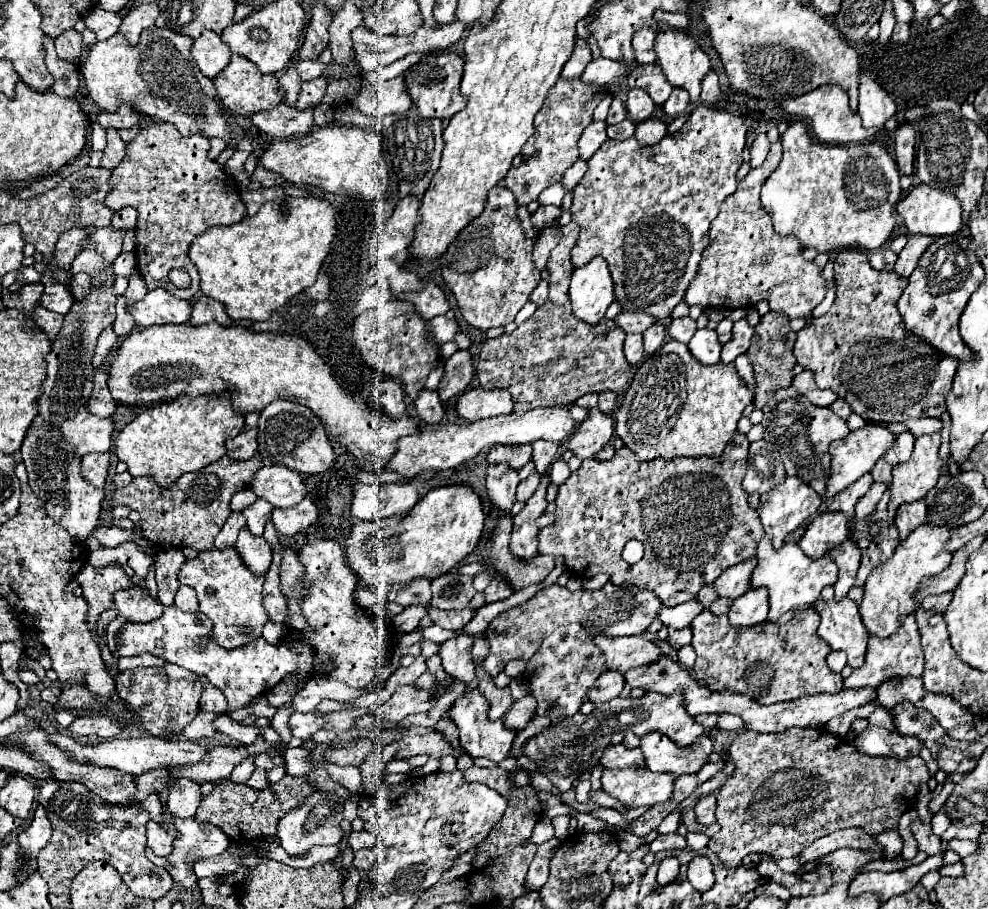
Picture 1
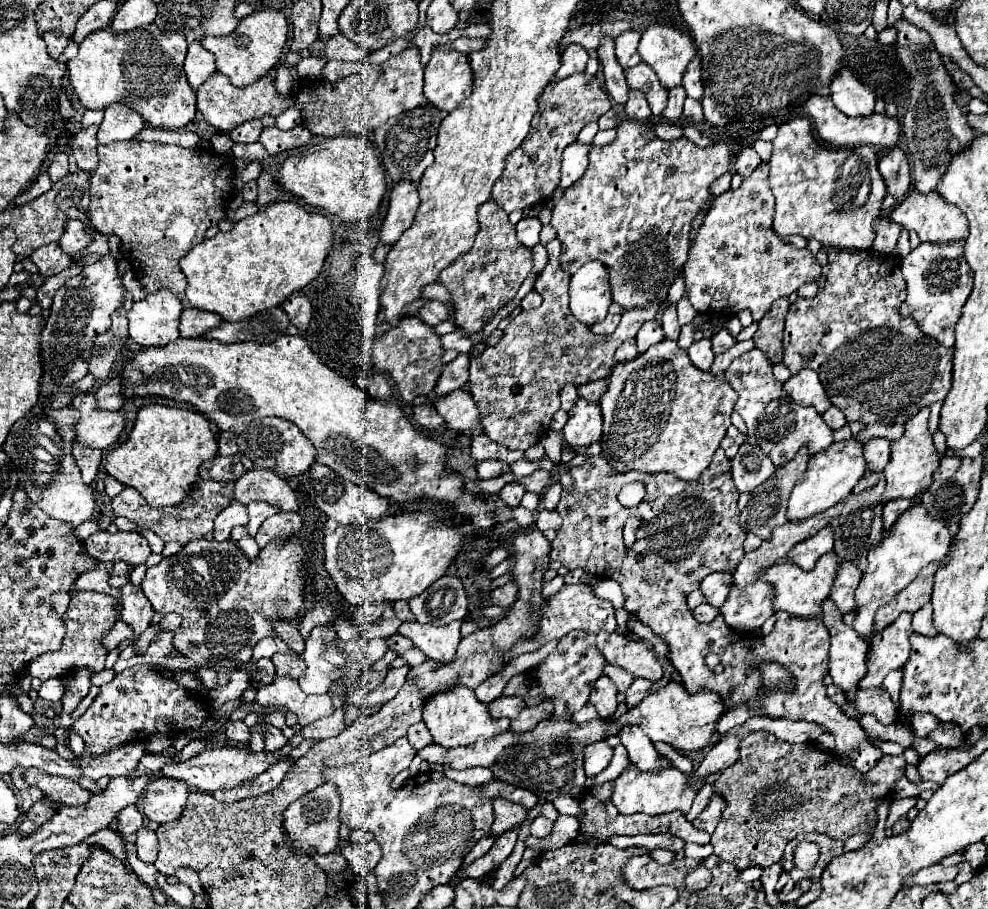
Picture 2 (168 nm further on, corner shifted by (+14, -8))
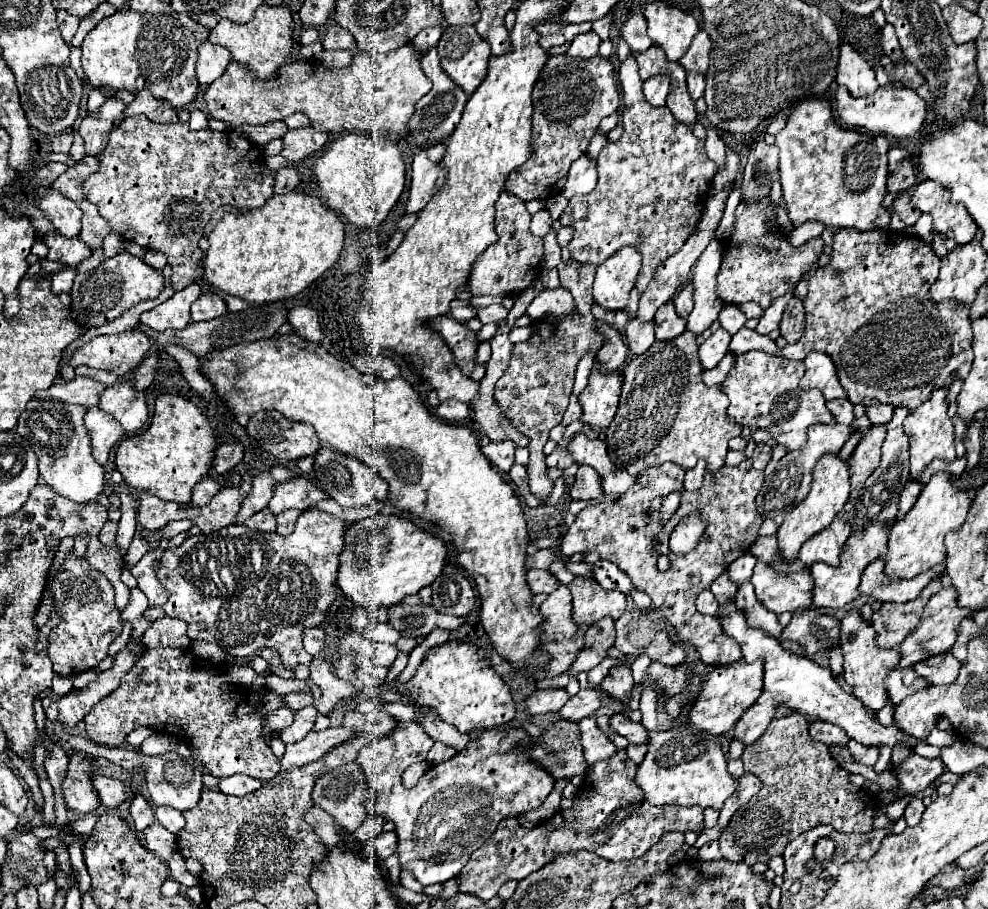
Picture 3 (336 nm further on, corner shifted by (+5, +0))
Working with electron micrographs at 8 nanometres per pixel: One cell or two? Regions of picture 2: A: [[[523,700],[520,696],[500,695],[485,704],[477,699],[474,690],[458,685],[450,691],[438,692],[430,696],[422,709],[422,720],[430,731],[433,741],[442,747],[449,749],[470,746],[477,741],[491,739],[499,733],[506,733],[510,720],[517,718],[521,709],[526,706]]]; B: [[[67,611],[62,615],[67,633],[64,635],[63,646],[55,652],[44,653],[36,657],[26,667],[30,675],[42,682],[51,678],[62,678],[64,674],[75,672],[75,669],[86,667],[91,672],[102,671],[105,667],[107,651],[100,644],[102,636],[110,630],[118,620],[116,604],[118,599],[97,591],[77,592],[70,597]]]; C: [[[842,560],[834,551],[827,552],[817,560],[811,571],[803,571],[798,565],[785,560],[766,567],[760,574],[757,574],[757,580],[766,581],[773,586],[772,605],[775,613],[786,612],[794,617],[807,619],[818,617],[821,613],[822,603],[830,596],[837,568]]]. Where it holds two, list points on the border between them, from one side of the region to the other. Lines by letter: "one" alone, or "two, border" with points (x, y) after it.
A: two, border (487, 704), (488, 712), (495, 718), (505, 717), (509, 720)
B: one
C: one

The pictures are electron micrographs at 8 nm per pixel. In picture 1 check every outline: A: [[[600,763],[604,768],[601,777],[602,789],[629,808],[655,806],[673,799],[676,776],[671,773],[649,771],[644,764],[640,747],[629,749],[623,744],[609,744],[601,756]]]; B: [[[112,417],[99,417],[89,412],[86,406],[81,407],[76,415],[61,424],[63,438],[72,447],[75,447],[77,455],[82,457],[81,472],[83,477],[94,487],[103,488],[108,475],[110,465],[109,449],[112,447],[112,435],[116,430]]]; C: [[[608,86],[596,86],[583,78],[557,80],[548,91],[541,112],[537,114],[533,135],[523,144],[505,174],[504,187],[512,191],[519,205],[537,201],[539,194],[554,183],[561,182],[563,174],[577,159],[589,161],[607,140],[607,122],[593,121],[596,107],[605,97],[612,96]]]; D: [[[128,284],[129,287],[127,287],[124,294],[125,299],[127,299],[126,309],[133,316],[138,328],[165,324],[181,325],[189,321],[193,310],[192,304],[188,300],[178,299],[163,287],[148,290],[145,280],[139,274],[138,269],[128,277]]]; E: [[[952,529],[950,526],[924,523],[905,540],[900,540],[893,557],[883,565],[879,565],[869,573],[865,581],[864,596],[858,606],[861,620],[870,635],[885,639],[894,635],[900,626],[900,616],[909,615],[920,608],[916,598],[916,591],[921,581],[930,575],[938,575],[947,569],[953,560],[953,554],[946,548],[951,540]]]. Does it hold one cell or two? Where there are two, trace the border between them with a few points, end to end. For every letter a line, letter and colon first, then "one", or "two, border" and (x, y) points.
A: two, border (644, 765), (634, 764), (622, 768), (604, 768)
B: two, border (108, 452), (88, 452), (82, 458)
C: two, border (592, 120), (582, 131), (577, 141), (578, 155), (580, 157)
D: two, border (148, 290), (138, 301), (128, 310)
E: one

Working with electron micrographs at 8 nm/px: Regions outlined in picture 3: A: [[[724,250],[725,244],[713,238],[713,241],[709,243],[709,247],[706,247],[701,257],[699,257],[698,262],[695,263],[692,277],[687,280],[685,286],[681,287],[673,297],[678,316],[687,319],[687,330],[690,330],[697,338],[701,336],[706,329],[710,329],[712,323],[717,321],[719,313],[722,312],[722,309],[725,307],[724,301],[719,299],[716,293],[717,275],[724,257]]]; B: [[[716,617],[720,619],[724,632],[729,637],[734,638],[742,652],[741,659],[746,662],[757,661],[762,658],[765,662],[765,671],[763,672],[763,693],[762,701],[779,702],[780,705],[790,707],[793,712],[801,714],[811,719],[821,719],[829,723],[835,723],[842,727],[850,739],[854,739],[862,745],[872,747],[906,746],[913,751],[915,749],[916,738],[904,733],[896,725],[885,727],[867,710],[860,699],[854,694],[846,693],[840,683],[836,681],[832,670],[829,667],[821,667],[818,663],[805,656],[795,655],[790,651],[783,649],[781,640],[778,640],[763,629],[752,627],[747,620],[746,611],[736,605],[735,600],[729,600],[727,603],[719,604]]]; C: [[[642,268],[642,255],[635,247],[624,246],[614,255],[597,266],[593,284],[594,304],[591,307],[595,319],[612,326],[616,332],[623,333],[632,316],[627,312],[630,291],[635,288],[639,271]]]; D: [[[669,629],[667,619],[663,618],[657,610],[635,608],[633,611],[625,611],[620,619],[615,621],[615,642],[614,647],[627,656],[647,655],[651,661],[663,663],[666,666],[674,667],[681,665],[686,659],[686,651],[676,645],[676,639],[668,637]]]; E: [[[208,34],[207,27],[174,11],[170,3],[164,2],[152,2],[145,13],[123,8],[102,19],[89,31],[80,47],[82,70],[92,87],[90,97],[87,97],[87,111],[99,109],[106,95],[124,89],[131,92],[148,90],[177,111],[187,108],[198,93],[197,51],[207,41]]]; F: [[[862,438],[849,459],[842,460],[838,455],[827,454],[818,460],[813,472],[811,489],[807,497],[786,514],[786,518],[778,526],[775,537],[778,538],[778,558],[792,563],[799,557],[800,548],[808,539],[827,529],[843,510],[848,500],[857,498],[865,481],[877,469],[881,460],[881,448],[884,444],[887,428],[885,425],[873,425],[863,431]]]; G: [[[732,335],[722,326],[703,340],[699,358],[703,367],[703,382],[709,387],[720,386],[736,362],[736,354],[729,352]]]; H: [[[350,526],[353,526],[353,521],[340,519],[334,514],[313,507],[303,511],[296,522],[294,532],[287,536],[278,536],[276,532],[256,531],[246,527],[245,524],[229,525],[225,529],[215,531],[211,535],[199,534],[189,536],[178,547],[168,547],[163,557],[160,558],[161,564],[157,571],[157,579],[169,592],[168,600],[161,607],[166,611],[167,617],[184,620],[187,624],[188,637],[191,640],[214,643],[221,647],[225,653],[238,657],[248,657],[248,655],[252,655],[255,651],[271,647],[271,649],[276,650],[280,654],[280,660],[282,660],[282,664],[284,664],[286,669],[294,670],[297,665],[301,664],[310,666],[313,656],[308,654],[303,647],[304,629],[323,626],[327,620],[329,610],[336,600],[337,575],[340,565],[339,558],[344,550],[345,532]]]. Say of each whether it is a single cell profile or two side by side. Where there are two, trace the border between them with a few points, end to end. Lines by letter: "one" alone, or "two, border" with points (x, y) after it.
A: two, border (691, 278), (694, 287), (692, 294), (694, 304), (687, 318)
B: one
C: two, border (594, 302), (606, 309), (617, 310), (623, 308), (625, 310)
D: one
E: one
F: two, border (847, 461), (850, 483), (849, 499)
G: two, border (729, 352), (712, 368), (703, 370)
H: one

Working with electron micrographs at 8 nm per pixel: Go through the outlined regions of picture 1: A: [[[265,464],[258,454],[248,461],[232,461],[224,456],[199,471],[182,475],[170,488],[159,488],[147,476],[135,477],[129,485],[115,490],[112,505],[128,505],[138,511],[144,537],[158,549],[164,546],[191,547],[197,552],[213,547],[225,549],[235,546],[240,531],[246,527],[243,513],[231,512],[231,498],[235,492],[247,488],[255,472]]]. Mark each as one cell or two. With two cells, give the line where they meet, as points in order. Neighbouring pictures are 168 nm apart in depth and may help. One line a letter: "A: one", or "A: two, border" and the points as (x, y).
A: two, border (232, 512), (226, 518), (214, 538), (214, 546)

